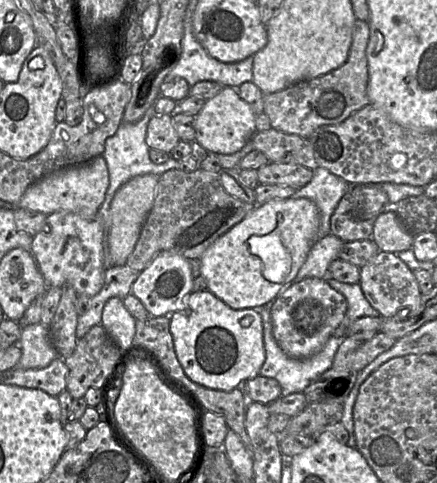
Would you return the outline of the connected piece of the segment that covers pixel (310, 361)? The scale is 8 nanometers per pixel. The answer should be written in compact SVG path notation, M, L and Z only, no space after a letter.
M267 303L262 307L254 308L262 316L264 348L266 352L266 358L264 364L260 369L259 375L273 378L278 381L282 389L282 396L286 396L294 392L303 392L303 390L307 386L309 386L312 382L316 381L322 373L324 373L333 366L336 352L342 342L343 337L338 337L333 334L329 337L329 339L319 352L307 358L291 358L281 350L273 336L270 305L271 303Z

